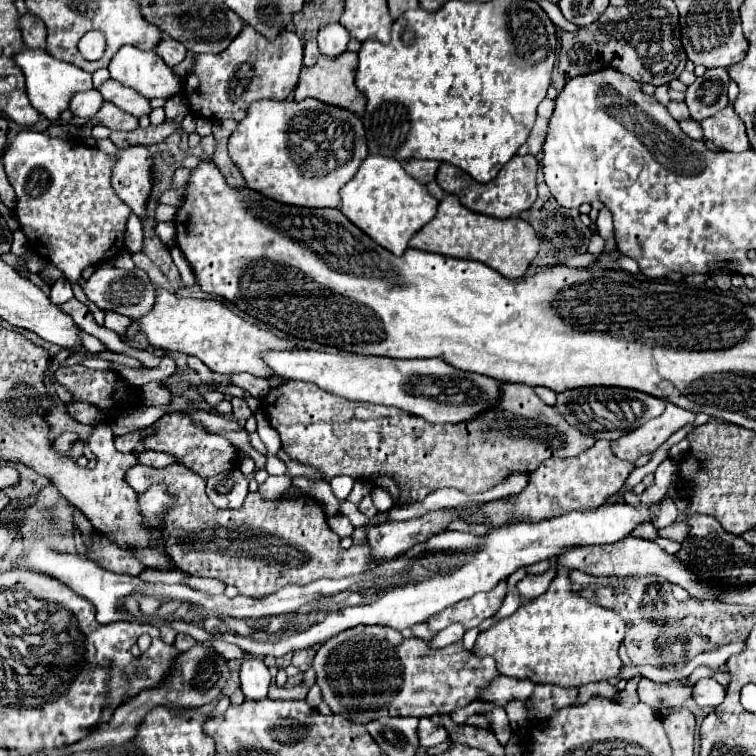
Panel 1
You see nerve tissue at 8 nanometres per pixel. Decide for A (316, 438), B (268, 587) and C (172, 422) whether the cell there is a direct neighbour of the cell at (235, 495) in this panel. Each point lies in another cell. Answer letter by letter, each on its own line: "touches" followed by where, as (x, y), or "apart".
A: apart
B: touches (218, 507)
C: touches (220, 473)

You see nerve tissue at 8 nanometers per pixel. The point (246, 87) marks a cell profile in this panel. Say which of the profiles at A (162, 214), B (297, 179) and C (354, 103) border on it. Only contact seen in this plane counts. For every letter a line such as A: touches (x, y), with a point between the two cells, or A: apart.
A: apart
B: touches (256, 101)
C: touches (298, 78)

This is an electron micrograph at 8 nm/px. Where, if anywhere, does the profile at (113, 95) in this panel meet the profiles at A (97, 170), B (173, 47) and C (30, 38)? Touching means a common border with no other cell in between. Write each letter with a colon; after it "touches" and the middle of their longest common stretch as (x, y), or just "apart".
A: apart
B: apart
C: apart

